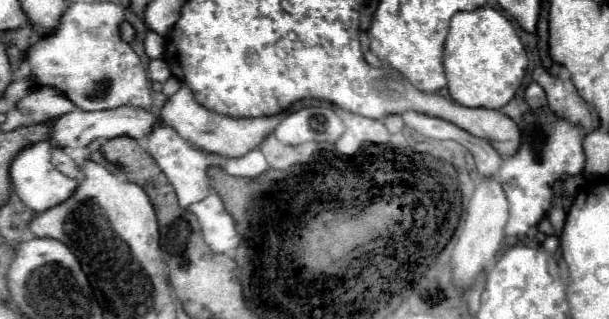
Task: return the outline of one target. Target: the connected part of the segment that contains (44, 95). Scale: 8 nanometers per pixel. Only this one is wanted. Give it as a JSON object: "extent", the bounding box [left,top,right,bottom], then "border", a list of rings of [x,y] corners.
{"extent":[16,87,72,121],"border":[[[43,87],[43,90],[38,89],[29,93],[18,101],[16,107],[30,113],[34,121],[50,121],[70,112],[72,102],[65,95],[52,95],[48,89],[52,88]]]}

